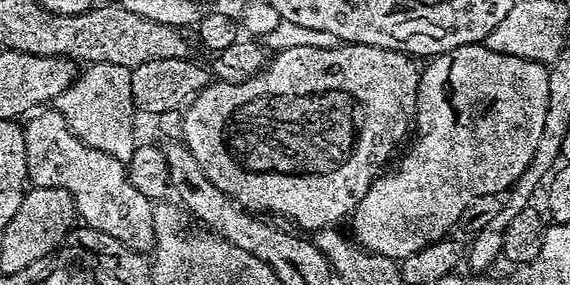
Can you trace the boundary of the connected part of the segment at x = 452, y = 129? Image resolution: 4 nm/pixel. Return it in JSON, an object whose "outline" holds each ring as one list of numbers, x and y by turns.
{"outline":[[484,44,476,46,461,46,448,54,435,54,425,63,418,79,418,113,416,115,416,133,413,135,414,143,410,151,397,159,398,167,395,170,387,169,381,176,375,178,374,183,364,192,357,206,352,211,349,219,352,237,358,245,366,250,376,252,380,256,400,260,412,252,416,252,421,246,429,242,441,242,447,237,446,234,457,223,460,212,464,212,464,204,472,200,472,196,488,196,489,194,501,195,509,191,514,181,530,167,532,152,536,148,536,140,544,128,544,112,548,108,548,76,549,69,543,63,536,60,528,60,520,56,508,56,504,52,490,50]]}

